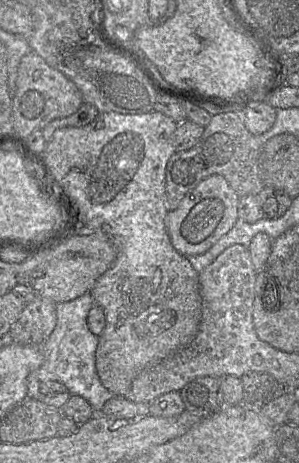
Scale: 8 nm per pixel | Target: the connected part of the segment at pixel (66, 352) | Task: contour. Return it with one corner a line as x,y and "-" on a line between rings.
85,293
71,301
56,305
56,326
41,345
44,362
36,372
40,382
63,383
71,395
83,397
90,403
95,414
100,414
105,403
114,395
102,385
96,372
95,353
99,336
90,331
87,323
89,311
94,305
91,293

